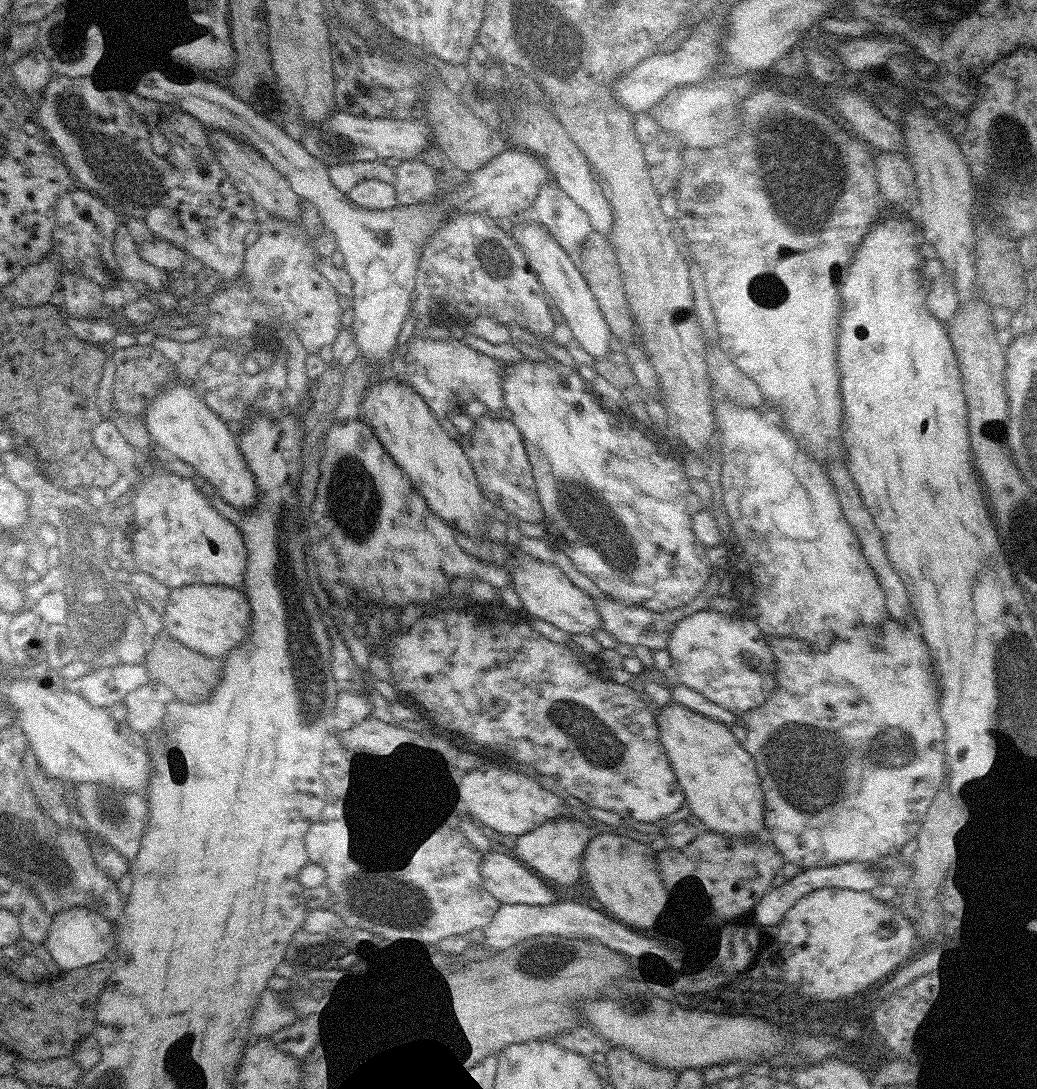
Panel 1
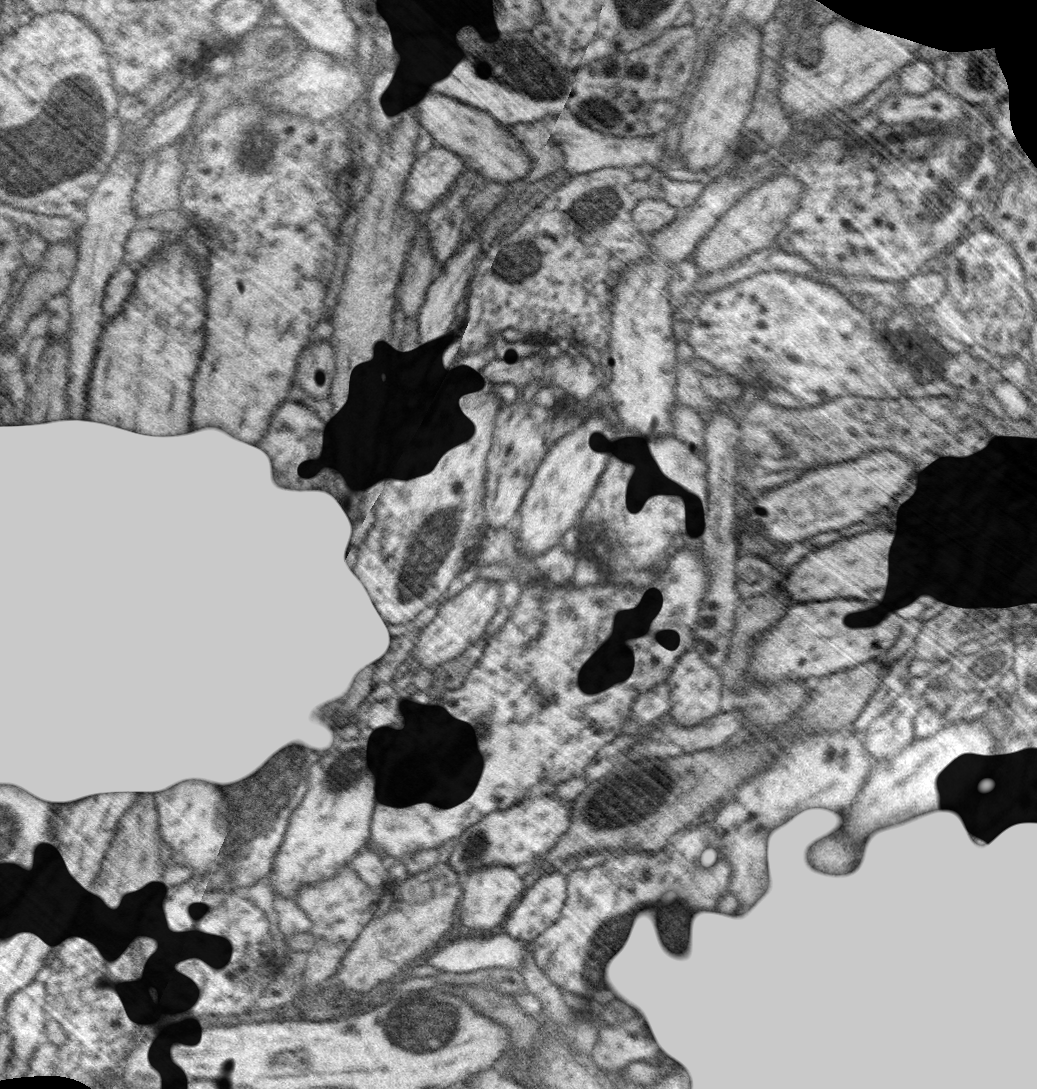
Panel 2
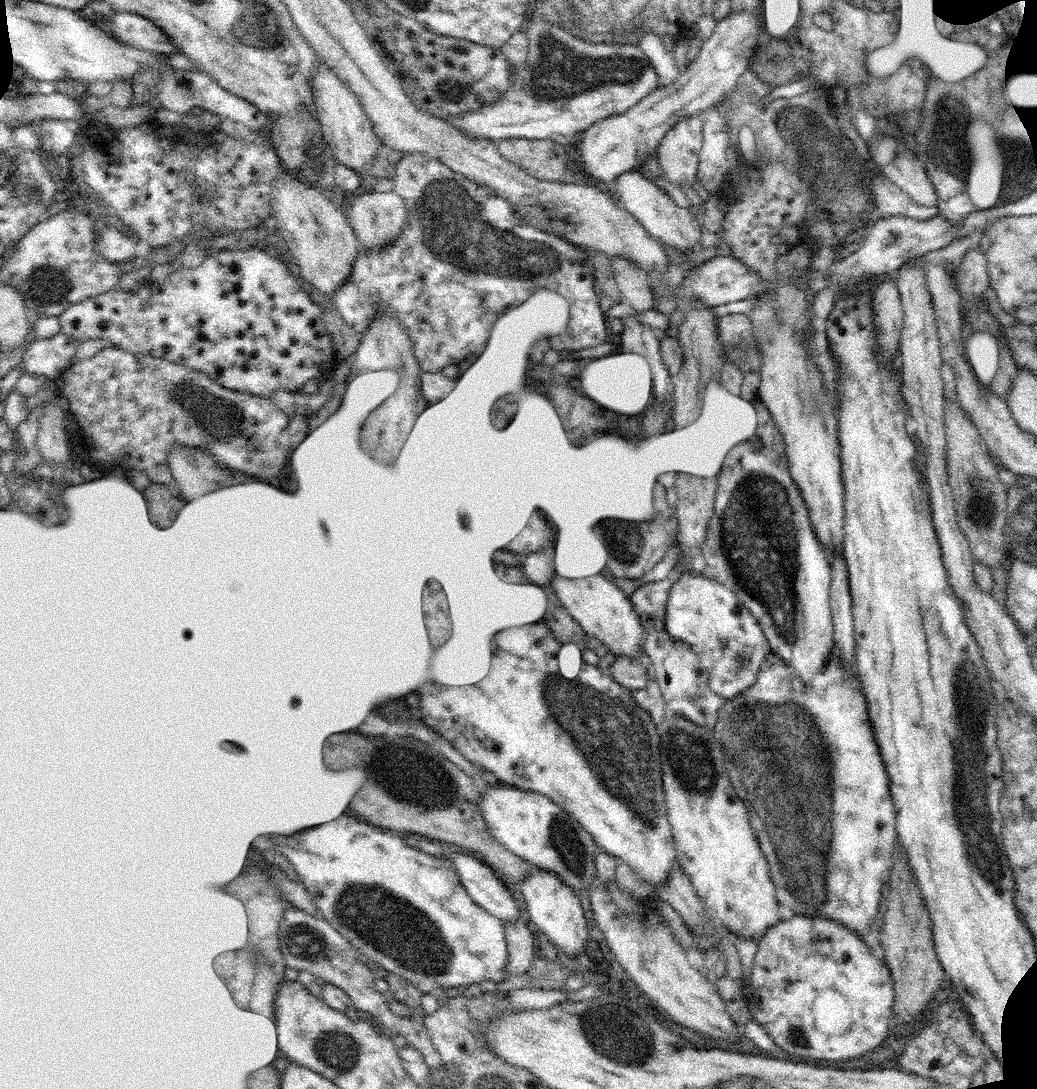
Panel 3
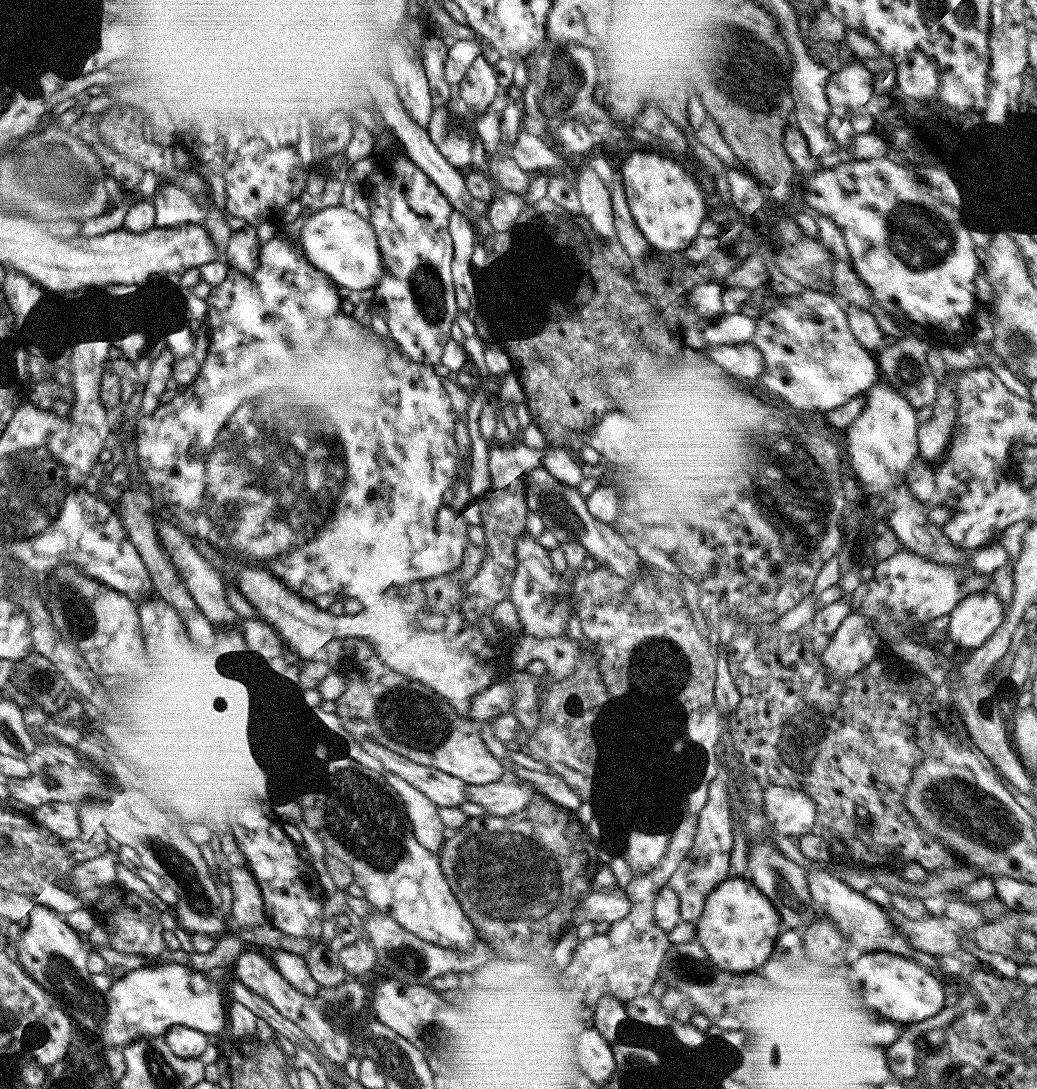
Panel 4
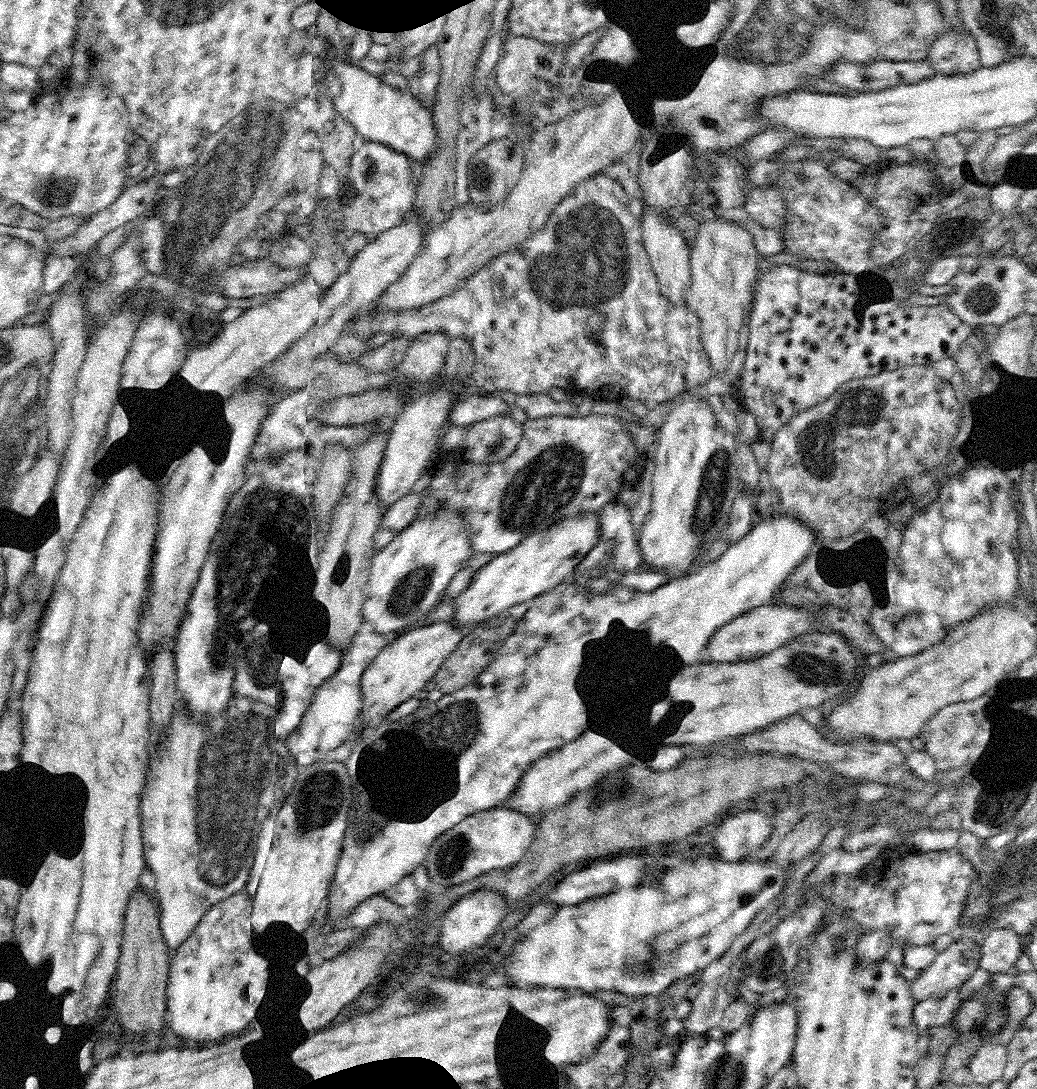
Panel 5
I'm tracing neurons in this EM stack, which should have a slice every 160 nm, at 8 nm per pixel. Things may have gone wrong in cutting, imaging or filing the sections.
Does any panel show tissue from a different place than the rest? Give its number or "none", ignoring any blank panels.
4

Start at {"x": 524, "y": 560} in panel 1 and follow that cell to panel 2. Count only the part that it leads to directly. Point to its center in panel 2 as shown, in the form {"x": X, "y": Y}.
{"x": 459, "y": 622}

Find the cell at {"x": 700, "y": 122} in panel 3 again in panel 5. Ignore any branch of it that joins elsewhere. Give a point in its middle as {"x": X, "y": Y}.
{"x": 383, "y": 184}

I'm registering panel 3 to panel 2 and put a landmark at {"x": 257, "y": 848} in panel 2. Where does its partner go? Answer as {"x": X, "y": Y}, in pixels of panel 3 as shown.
{"x": 775, "y": 849}

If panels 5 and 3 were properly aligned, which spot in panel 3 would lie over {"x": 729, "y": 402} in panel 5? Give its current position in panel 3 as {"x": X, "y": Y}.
{"x": 331, "y": 376}

